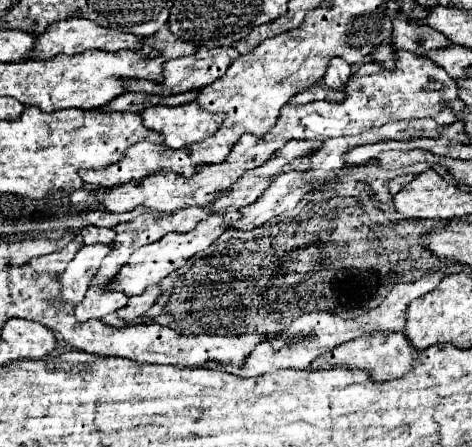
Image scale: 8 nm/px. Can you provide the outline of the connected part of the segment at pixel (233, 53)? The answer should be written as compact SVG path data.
M246 40L242 42L234 42L230 46L218 46L218 48L198 48L194 54L190 56L182 56L182 58L176 58L176 60L168 60L164 62L164 80L162 82L152 82L152 80L138 80L138 78L128 78L124 80L124 88L126 92L146 92L146 94L158 94L158 96L170 96L170 94L182 94L182 92L188 92L188 90L194 90L194 88L202 88L214 80L218 80L220 76L226 74L226 70L230 68L230 64L240 58L242 54L248 52L248 44Z

